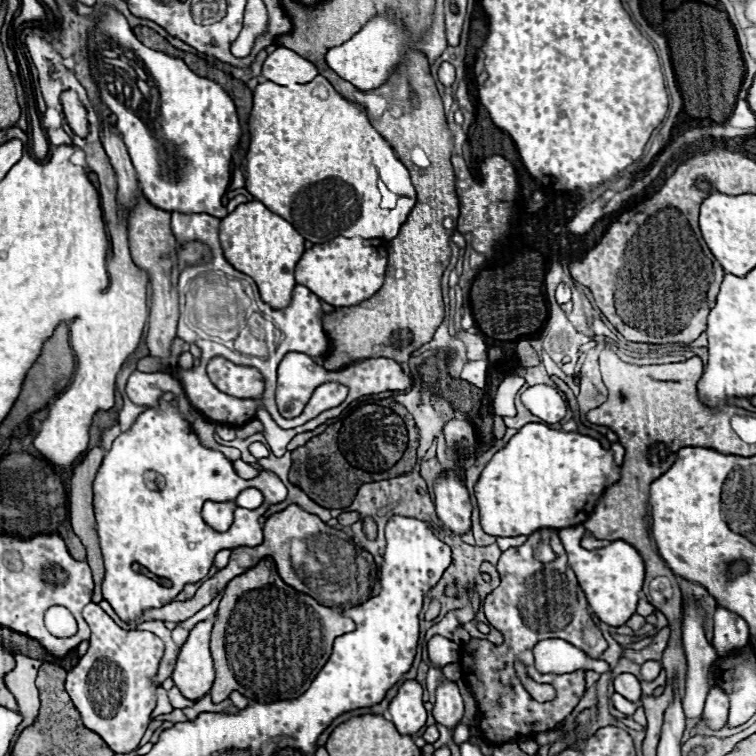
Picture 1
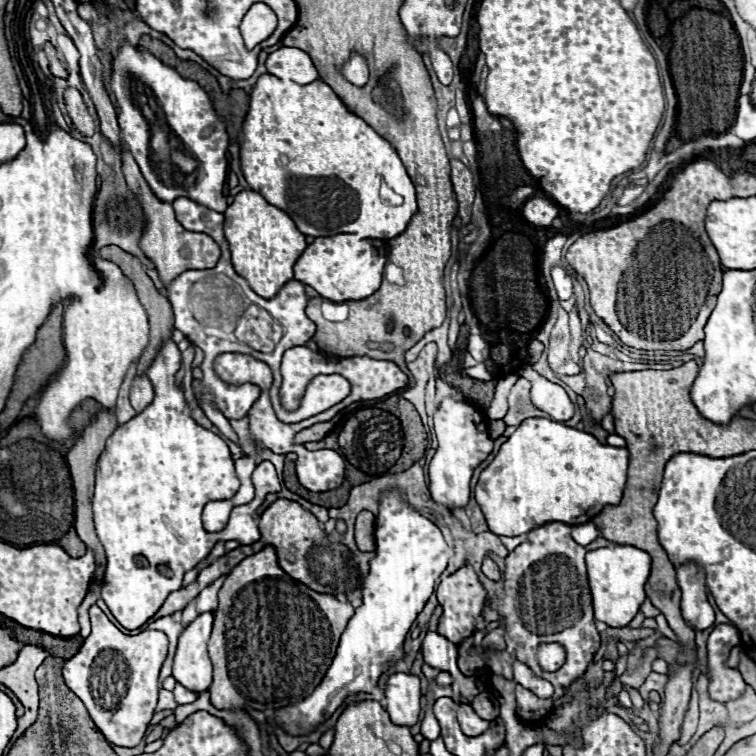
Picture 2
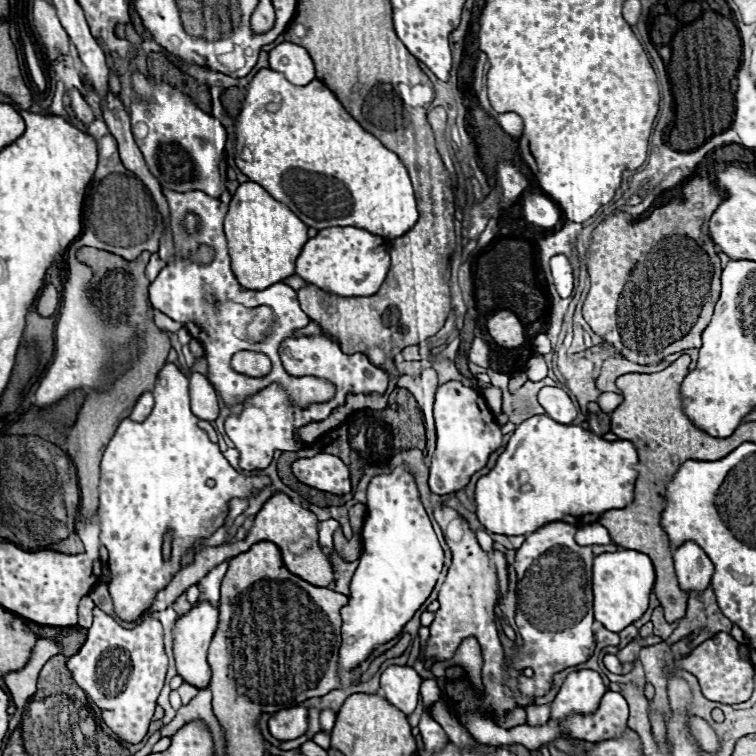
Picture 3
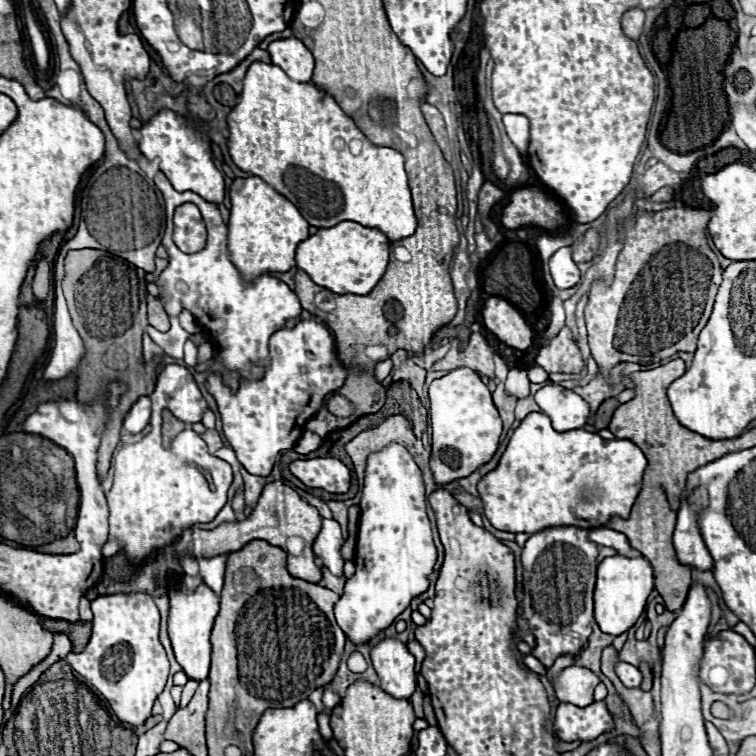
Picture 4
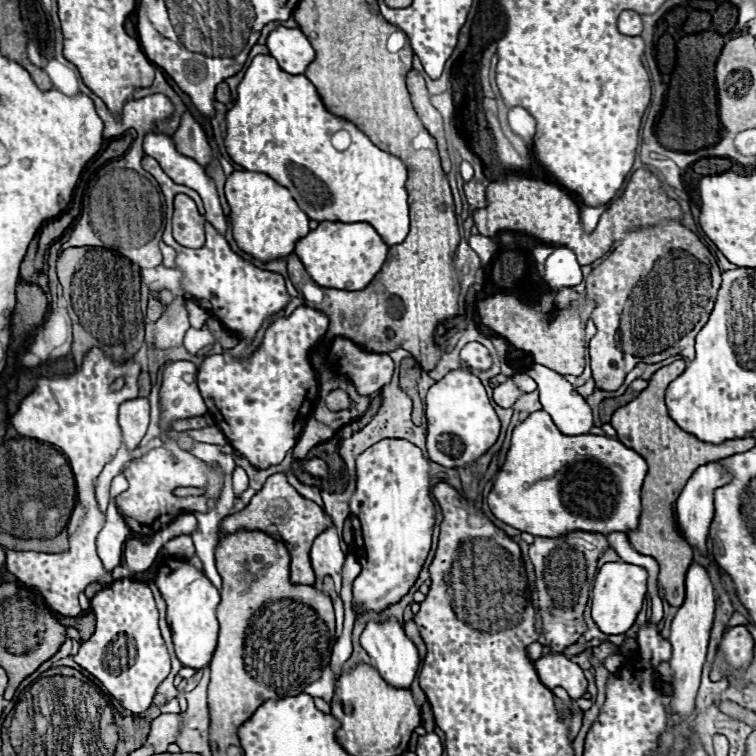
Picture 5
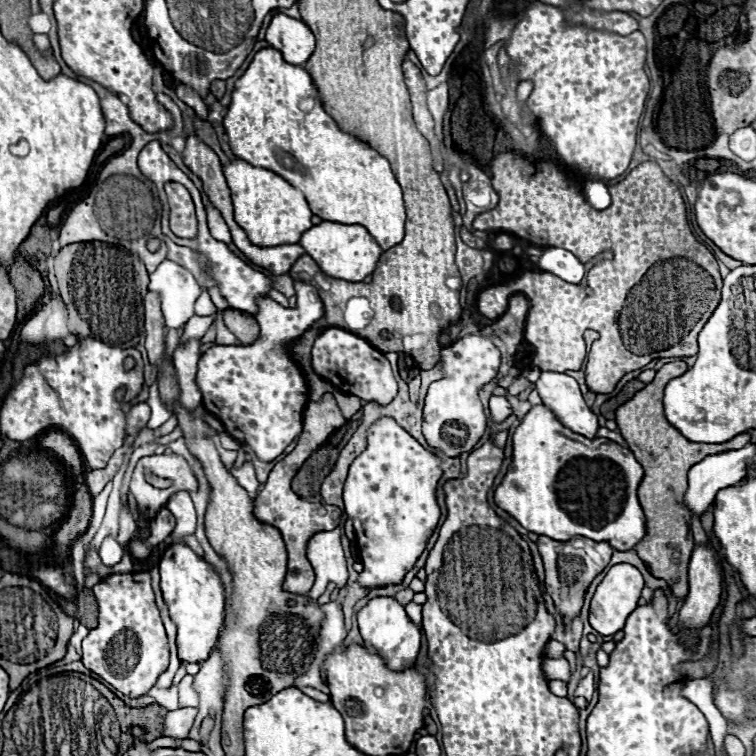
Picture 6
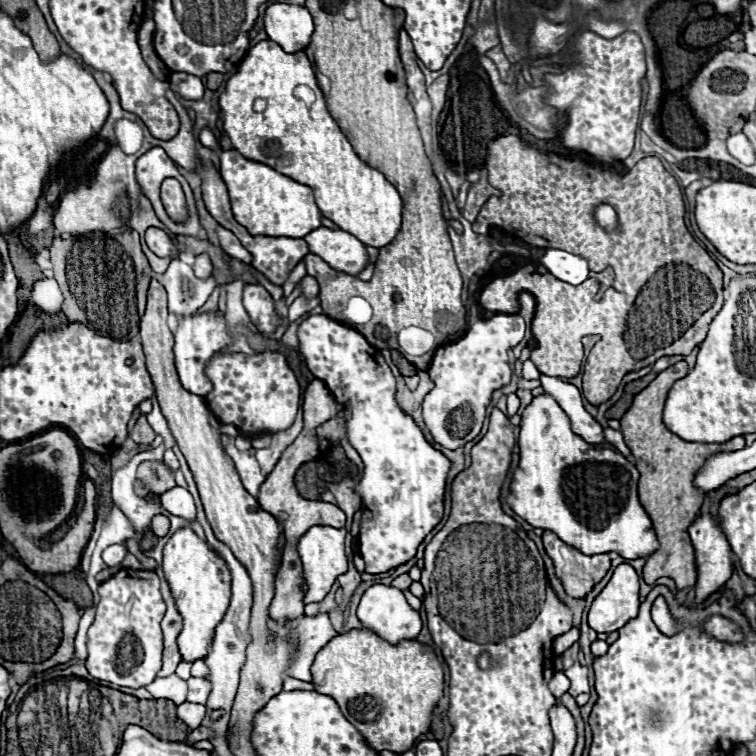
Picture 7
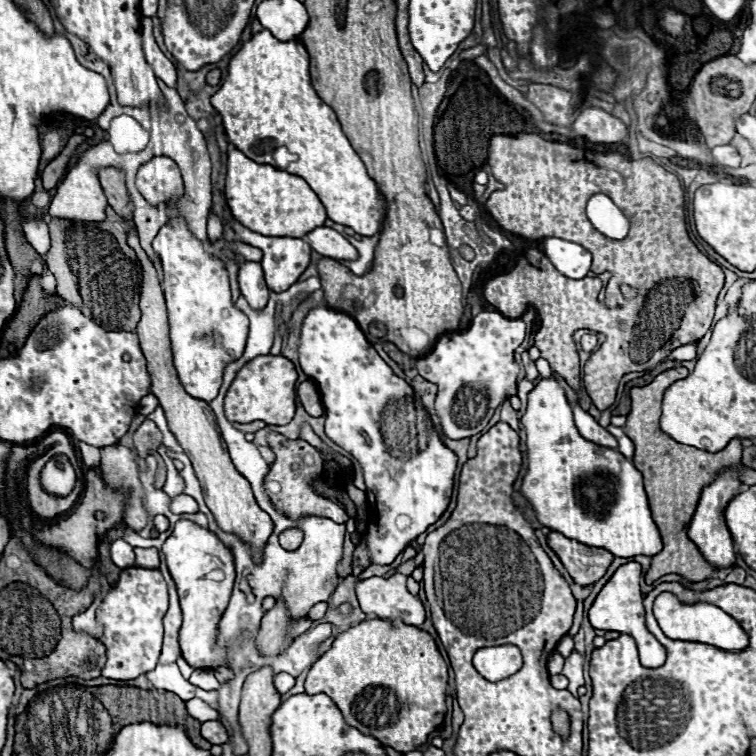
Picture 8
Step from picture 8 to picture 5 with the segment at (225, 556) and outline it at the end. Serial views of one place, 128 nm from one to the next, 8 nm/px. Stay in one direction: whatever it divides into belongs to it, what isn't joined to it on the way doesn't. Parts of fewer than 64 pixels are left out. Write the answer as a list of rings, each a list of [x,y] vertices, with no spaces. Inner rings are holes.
[[[168,558],[168,562],[158,570],[156,586],[168,604],[166,620],[172,628],[172,640],[178,660],[190,668],[208,666],[216,650],[216,638],[218,638],[218,620],[216,620],[216,608],[220,604],[218,588],[204,576],[202,570],[196,570],[188,560],[180,558]]]

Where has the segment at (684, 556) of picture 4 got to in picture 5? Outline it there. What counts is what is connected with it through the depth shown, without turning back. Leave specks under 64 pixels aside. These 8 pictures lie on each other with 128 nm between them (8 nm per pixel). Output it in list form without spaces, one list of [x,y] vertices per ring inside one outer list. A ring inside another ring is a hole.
[[[708,462],[694,470],[694,474],[688,478],[684,490],[678,496],[678,502],[676,502],[678,528],[682,536],[690,542],[690,546],[700,548],[702,552],[706,552],[706,536],[714,516],[714,490],[720,486],[726,486],[730,480],[732,480],[732,474],[720,462]]]

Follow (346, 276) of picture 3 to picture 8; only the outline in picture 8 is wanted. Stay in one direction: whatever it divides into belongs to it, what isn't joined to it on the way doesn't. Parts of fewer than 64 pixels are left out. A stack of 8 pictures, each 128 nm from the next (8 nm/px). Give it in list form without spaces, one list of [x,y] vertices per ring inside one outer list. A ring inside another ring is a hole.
[[[318,226],[312,232],[304,236],[304,240],[316,250],[318,254],[334,260],[356,260],[358,252],[356,248],[334,228],[328,226]]]

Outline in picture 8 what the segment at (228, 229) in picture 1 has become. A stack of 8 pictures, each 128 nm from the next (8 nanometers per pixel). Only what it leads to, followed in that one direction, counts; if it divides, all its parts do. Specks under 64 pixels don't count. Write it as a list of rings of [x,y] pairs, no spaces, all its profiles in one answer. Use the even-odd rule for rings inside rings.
[[[232,150],[226,162],[226,202],[234,218],[262,236],[302,238],[326,220],[326,210],[304,178],[276,170],[268,164],[256,164],[242,152]]]

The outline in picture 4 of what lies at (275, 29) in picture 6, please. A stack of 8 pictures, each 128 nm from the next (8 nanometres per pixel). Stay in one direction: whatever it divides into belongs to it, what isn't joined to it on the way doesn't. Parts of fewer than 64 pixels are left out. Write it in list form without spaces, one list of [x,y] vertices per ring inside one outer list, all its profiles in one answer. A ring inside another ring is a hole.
[[[282,38],[274,40],[268,46],[272,56],[272,64],[280,66],[292,80],[296,82],[310,82],[314,70],[312,52],[298,40],[298,38]]]

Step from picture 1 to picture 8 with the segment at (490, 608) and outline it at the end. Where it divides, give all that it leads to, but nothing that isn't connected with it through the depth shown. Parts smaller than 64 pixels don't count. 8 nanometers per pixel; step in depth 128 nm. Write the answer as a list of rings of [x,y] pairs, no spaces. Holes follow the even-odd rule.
[[[560,532],[548,534],[548,546],[558,554],[574,582],[582,586],[600,580],[614,560],[614,554],[610,554],[608,550],[580,544],[578,540],[566,538]]]

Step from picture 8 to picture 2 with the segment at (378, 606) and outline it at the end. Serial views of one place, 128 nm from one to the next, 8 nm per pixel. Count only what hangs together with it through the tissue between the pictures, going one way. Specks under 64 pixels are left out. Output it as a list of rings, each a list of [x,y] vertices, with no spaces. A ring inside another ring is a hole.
[[[396,672],[386,680],[386,710],[394,724],[414,726],[420,714],[420,678]]]

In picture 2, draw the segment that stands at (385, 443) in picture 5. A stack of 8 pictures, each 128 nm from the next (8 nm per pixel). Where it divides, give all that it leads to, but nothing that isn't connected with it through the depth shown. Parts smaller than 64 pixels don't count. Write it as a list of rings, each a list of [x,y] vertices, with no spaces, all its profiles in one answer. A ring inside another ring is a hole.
[[[398,488],[380,494],[374,542],[374,558],[370,560],[370,570],[364,574],[360,586],[362,606],[358,606],[348,620],[326,678],[310,698],[274,714],[274,722],[290,734],[312,732],[320,722],[334,714],[348,694],[372,692],[384,666],[402,658],[404,638],[434,592],[436,580],[446,570],[448,544],[444,542],[444,536],[434,522],[424,518],[404,500],[404,494]]]

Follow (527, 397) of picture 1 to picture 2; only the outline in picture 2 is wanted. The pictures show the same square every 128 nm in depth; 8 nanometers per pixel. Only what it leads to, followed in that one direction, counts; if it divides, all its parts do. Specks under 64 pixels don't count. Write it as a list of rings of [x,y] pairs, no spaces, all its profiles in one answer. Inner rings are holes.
[[[530,365],[525,366],[518,374],[527,380],[532,380],[530,398],[534,406],[546,412],[552,420],[564,422],[574,416],[574,404],[562,386],[542,378]]]

